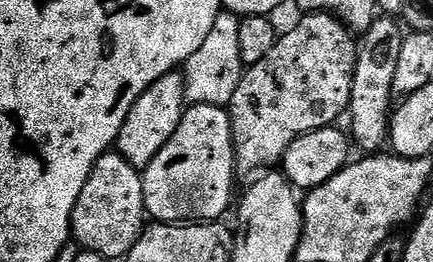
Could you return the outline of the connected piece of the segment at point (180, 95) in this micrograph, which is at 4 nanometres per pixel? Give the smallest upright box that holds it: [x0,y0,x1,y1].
[117,70,187,169]

